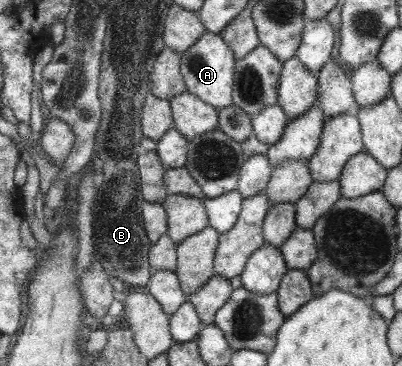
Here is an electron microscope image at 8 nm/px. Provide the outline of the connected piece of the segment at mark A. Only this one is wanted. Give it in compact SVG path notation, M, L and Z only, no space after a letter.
M205 32L195 45L181 55L180 72L187 91L218 110L231 106L236 61L234 51L220 35Z

